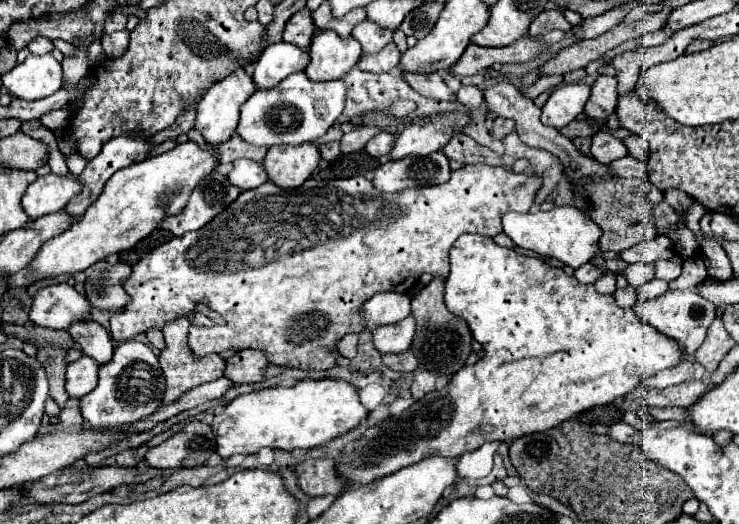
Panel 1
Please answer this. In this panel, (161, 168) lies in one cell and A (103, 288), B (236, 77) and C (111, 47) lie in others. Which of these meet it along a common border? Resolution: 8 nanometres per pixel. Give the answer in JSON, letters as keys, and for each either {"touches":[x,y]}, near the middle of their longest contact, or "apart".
{"A":{"touches":[94,263]},"B":{"touches":[211,145]},"C":"apart"}

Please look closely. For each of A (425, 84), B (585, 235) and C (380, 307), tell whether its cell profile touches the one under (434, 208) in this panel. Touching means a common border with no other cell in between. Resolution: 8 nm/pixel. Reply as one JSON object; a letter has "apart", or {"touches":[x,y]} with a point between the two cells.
{"A":"apart","B":{"touches":[512,211]},"C":{"touches":[371,297]}}

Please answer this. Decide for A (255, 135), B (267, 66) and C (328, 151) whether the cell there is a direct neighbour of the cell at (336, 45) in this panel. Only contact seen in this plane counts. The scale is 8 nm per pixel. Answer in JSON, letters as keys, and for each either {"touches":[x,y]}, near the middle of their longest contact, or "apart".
{"A":{"touches":[320,81]},"B":{"touches":[309,60]},"C":"apart"}

